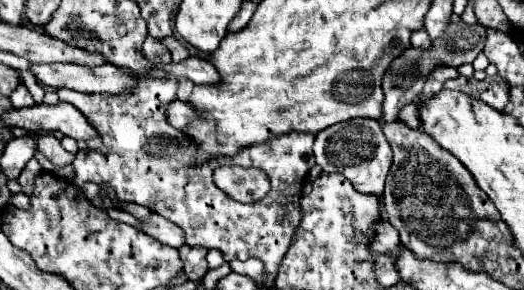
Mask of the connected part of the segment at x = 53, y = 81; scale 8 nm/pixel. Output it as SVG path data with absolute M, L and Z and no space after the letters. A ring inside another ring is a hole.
M51 63L51 65L29 65L29 71L35 75L35 79L47 87L53 89L73 89L81 93L119 93L119 91L129 91L135 85L135 79L127 75L125 71L119 71L119 67L111 67L109 63L99 65L99 67L85 67L77 63Z

